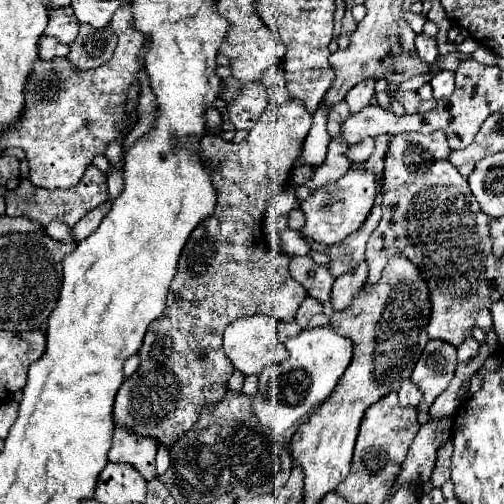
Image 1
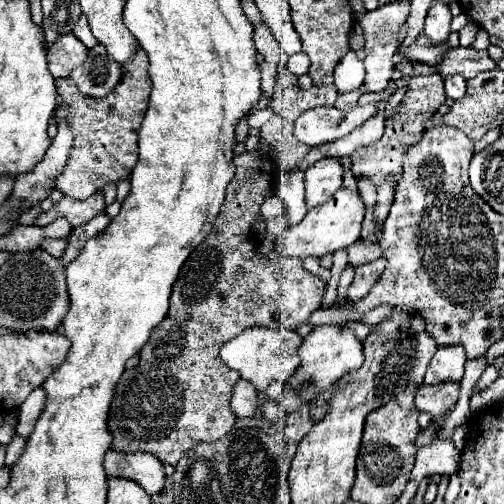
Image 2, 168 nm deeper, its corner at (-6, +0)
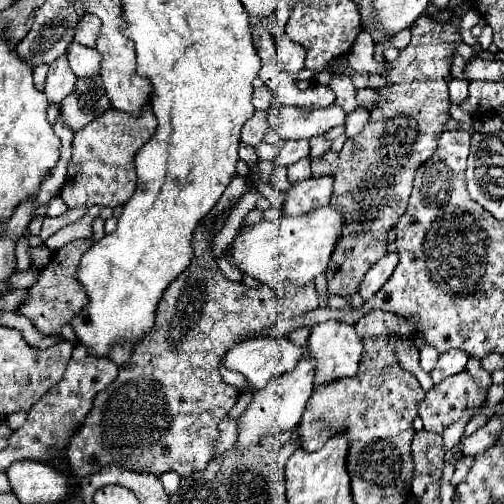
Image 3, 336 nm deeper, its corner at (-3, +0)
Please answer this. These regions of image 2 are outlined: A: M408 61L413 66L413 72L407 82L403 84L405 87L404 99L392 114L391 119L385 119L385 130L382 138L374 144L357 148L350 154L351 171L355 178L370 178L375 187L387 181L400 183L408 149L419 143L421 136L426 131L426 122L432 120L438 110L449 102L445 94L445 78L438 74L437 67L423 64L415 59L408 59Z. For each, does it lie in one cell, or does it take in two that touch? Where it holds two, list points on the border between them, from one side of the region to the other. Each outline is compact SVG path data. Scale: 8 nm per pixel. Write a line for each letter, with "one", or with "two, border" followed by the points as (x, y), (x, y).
A: one

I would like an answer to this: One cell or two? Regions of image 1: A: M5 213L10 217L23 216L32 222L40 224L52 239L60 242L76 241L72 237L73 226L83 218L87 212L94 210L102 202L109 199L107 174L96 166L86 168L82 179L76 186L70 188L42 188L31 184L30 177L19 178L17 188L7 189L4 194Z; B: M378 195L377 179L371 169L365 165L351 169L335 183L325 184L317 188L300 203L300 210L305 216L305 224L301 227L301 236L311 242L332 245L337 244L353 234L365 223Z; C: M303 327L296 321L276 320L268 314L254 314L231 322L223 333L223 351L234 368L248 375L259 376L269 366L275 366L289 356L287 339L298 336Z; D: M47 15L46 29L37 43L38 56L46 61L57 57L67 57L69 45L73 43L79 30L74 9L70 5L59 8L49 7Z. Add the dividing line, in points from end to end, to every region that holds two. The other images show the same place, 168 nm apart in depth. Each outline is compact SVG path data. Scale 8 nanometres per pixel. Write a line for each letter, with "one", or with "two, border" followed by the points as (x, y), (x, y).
A: two, border (72, 228), (61, 221), (53, 220), (45, 229)
B: one
C: one
D: two, border (43, 37), (50, 36), (68, 45)

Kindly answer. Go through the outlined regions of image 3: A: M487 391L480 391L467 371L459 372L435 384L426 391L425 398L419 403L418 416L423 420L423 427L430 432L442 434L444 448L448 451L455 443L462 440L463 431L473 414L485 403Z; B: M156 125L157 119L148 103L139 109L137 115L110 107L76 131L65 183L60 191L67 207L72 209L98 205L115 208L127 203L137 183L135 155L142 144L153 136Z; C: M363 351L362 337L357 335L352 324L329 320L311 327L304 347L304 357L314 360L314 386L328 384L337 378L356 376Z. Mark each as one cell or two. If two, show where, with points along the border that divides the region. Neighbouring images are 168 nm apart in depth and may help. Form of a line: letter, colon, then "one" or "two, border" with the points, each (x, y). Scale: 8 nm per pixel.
A: two, border (473, 413), (468, 408), (442, 433)
B: one
C: one

